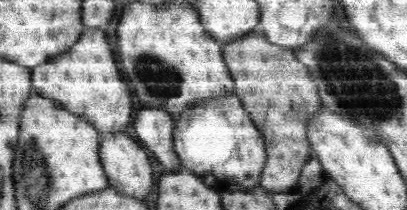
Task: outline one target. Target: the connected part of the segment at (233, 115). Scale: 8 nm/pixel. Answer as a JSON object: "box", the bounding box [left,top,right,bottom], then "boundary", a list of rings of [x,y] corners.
{"box":[173,96,267,193],"boundary":[[[234,96],[224,97],[224,99],[206,99],[204,103],[182,111],[180,119],[175,121],[173,142],[175,151],[181,160],[182,169],[200,176],[208,187],[215,188],[220,193],[246,190],[258,185],[264,165],[267,164],[267,150],[263,135],[255,126],[248,110],[242,107],[240,99]]]}

